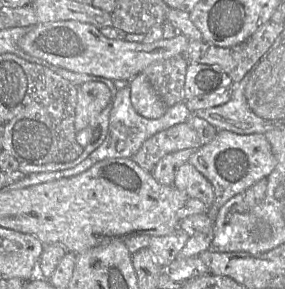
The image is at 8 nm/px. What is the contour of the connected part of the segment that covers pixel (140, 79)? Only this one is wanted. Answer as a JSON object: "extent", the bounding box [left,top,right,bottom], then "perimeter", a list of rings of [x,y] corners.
{"extent":[130,73,168,119],"perimeter":[[[139,73],[130,80],[131,102],[136,112],[148,119],[162,117],[168,106],[144,73]]]}

